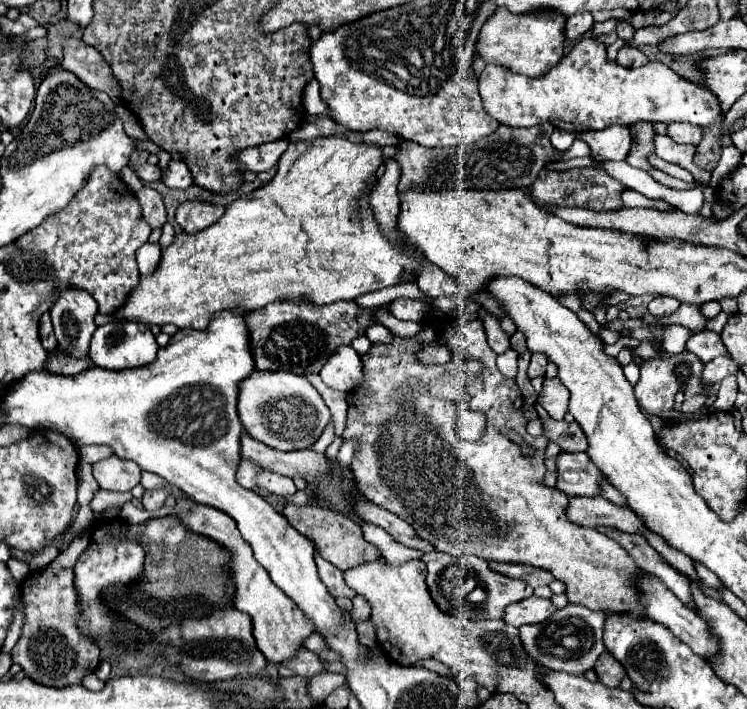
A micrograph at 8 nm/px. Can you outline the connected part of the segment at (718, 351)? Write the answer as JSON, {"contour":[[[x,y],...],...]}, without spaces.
{"contour":[[[704,330],[693,334],[685,348],[698,356],[704,364],[718,356],[730,356],[722,343],[720,334],[712,331]]]}

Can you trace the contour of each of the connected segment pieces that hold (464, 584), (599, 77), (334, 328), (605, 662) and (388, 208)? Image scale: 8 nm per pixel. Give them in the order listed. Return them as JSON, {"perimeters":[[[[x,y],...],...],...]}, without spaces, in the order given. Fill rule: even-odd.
{"perimeters":[[[[432,551],[432,553],[424,553],[422,561],[428,567],[426,585],[434,603],[444,613],[450,613],[456,617],[466,617],[472,621],[502,619],[504,609],[510,603],[522,601],[534,593],[534,589],[524,581],[516,581],[500,573],[492,573],[492,569],[488,569],[486,561],[480,557],[468,557],[468,555],[452,557],[448,553]],[[464,593],[466,593],[466,607],[464,607]]],[[[580,39],[574,49],[560,59],[558,65],[554,65],[544,77],[524,77],[518,73],[508,73],[508,69],[500,65],[486,65],[486,69],[480,75],[480,95],[484,101],[484,109],[498,119],[504,125],[512,127],[532,127],[540,123],[554,123],[558,129],[566,129],[572,133],[582,133],[590,129],[604,129],[608,125],[632,125],[636,121],[662,121],[662,123],[674,123],[674,121],[686,121],[698,127],[710,125],[718,119],[720,101],[716,95],[704,87],[698,87],[680,75],[676,75],[670,67],[652,61],[644,67],[628,69],[620,67],[618,63],[610,63],[606,59],[606,45],[602,45],[596,39]]],[[[270,303],[264,309],[246,315],[254,365],[256,369],[284,369],[298,375],[320,373],[324,361],[328,361],[340,345],[350,345],[354,337],[366,333],[366,327],[374,323],[372,313],[374,309],[360,309],[354,303]]],[[[608,651],[600,655],[600,659],[594,665],[594,671],[598,675],[598,681],[604,683],[606,687],[618,687],[618,683],[626,675],[624,673],[624,667]]],[[[386,161],[386,173],[382,179],[378,179],[376,189],[372,191],[372,207],[376,209],[376,219],[380,221],[384,233],[390,239],[398,239],[396,235],[396,219],[400,213],[400,197],[398,197],[398,179],[400,179],[400,167],[396,161]]]]}

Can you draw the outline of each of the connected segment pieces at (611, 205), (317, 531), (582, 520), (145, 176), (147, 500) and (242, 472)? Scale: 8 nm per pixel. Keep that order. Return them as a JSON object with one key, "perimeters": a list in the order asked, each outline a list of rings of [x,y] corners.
{"perimeters":[[[[596,165],[596,167],[574,167],[568,171],[550,171],[542,169],[532,183],[530,189],[530,199],[538,209],[558,209],[558,207],[584,207],[592,211],[618,211],[622,207],[622,191],[626,187],[606,175],[606,171]]],[[[286,505],[284,517],[292,523],[292,527],[296,531],[300,531],[302,535],[306,535],[308,539],[312,539],[316,543],[320,555],[326,561],[330,561],[332,565],[336,565],[342,571],[358,567],[358,565],[368,563],[368,561],[376,561],[382,557],[378,547],[368,543],[362,537],[360,527],[352,519],[348,519],[344,513],[336,513],[336,511],[318,507],[318,505]]],[[[570,497],[570,507],[568,507],[568,519],[576,525],[582,527],[616,527],[624,533],[634,533],[642,535],[648,531],[648,527],[642,523],[642,519],[630,509],[630,507],[620,507],[610,503],[604,497]]],[[[132,161],[128,163],[132,167],[132,171],[146,183],[150,181],[158,181],[160,179],[160,167],[158,165],[150,165],[150,163],[144,163],[144,165],[134,165]]],[[[152,489],[152,491],[146,491],[144,497],[142,497],[142,503],[144,503],[144,509],[146,511],[158,511],[164,501],[168,499],[168,491],[166,489]]],[[[242,459],[242,465],[238,467],[238,473],[236,473],[238,483],[240,483],[242,487],[246,487],[246,489],[258,489],[258,485],[256,485],[256,475],[258,475],[260,469],[262,469],[262,467],[260,467],[256,461],[252,461],[252,459]]]]}

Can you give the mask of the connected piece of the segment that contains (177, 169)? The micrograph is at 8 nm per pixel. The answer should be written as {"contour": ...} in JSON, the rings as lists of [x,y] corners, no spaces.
{"contour":[[[170,161],[168,167],[162,171],[162,183],[176,189],[186,189],[192,185],[192,175],[184,161]]]}

